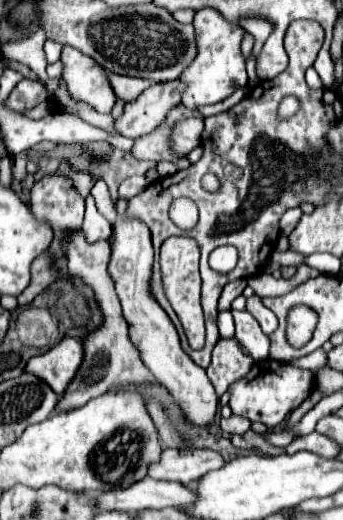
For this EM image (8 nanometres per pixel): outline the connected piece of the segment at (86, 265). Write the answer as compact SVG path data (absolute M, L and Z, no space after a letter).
M76 232L66 242L66 254L68 254L68 272L74 278L80 278L82 284L86 284L94 290L94 296L96 296L96 302L98 302L100 312L104 316L104 322L100 324L100 328L96 328L94 332L84 336L82 364L80 364L76 376L72 378L72 384L68 384L68 388L64 390L60 402L56 404L56 412L80 408L88 400L92 400L96 396L102 396L102 394L106 394L114 388L126 386L126 384L160 384L152 376L152 372L146 368L146 364L142 362L138 348L130 342L128 324L122 316L120 300L114 292L114 280L108 274L108 262L110 262L108 242L104 240L102 244L88 244L84 240L84 234Z

